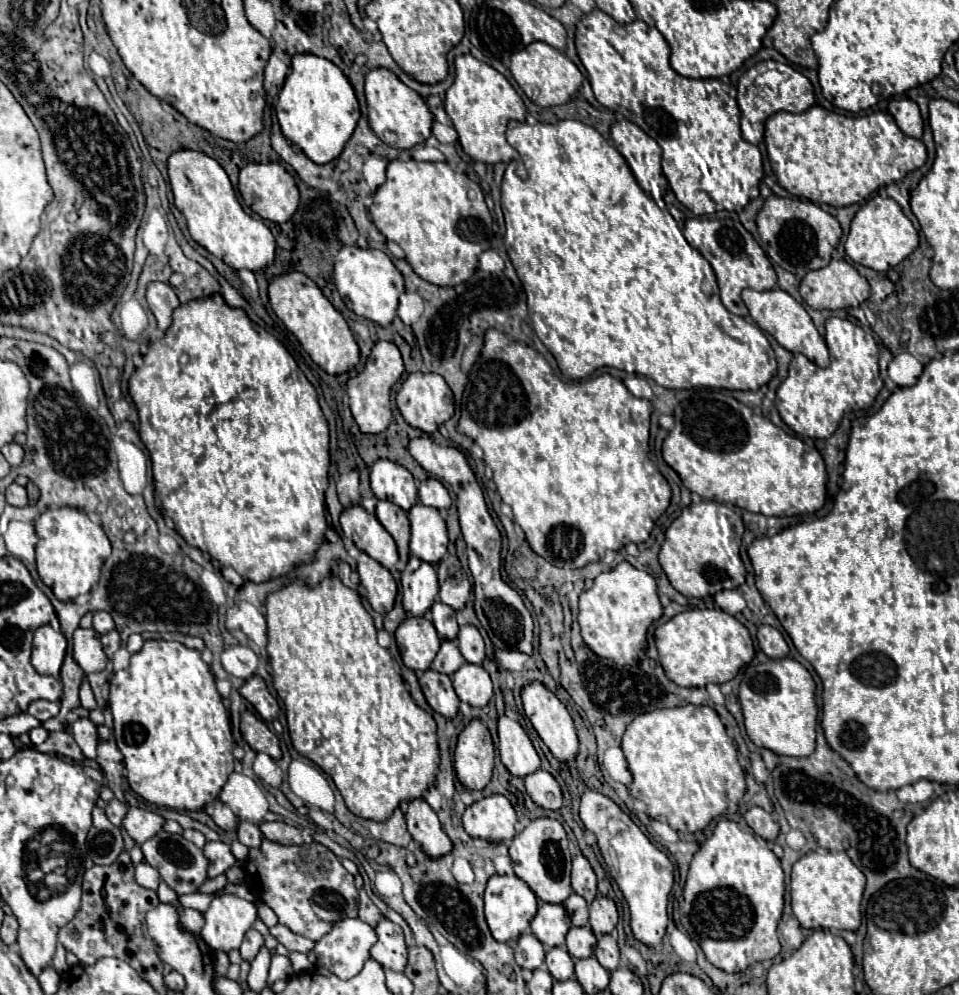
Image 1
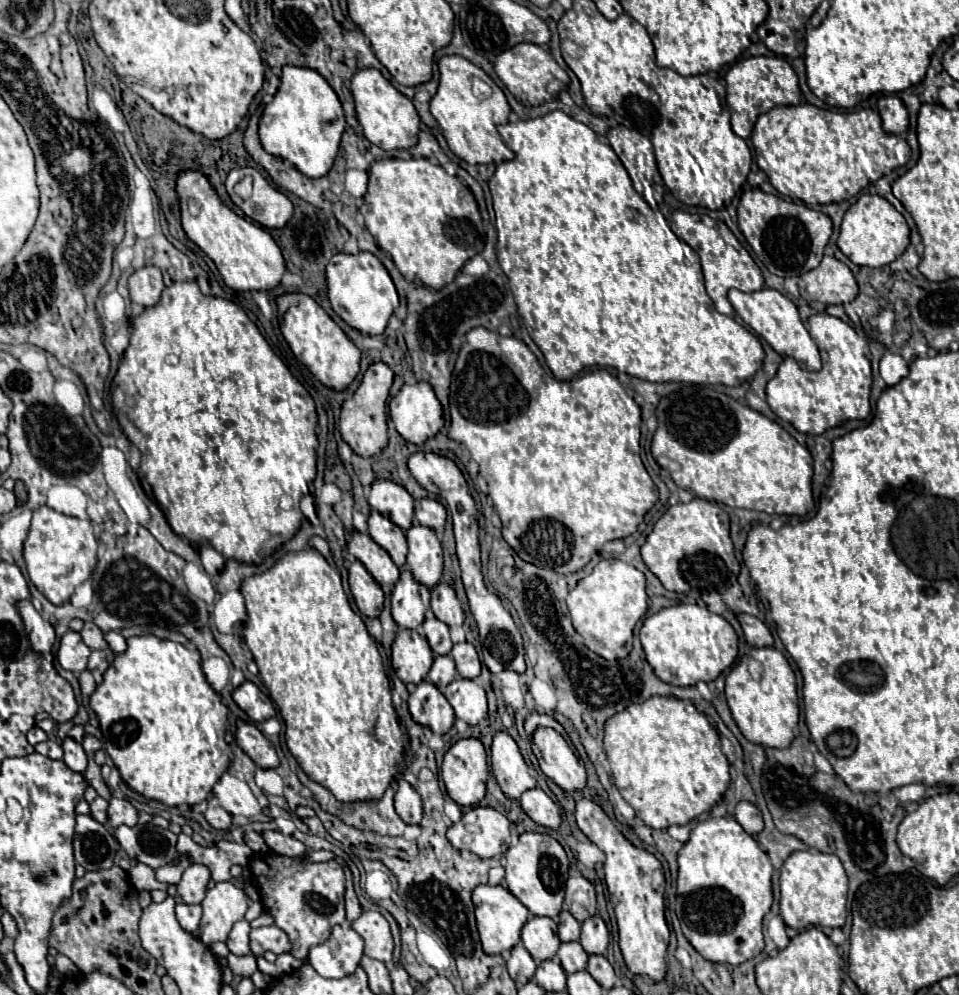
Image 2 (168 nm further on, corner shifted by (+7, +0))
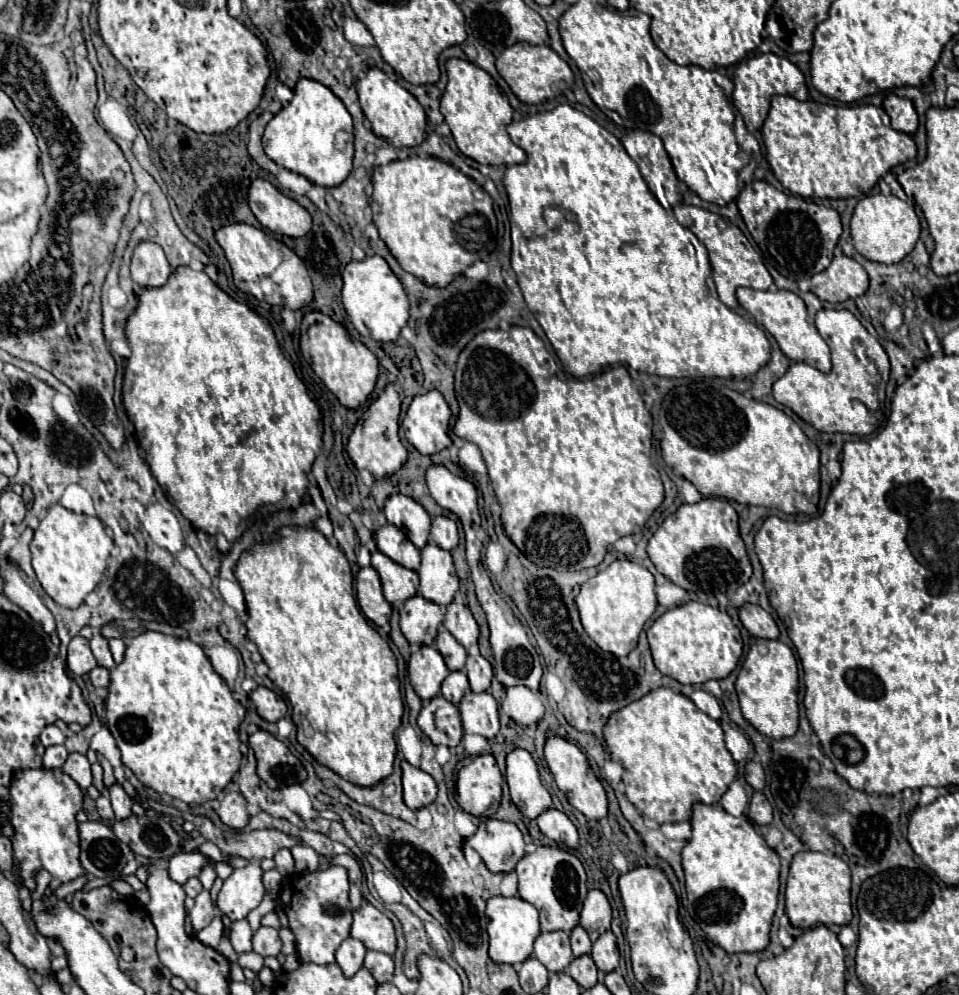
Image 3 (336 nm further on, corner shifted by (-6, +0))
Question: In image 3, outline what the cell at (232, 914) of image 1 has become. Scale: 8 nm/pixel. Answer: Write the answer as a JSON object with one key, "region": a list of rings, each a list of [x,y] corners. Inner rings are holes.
{"region":[[[247,865],[243,869],[235,869],[223,883],[219,897],[217,897],[217,907],[223,917],[229,917],[231,921],[241,921],[259,907],[265,887],[261,883],[261,867],[257,865]]]}

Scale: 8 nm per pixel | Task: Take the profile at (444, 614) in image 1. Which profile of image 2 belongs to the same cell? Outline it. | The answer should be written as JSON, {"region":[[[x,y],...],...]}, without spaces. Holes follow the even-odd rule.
{"region":[[[432,611],[426,613],[426,619],[424,619],[424,625],[422,627],[424,627],[424,637],[430,643],[430,649],[436,655],[448,655],[450,649],[452,649],[450,629],[442,621],[438,621]]]}

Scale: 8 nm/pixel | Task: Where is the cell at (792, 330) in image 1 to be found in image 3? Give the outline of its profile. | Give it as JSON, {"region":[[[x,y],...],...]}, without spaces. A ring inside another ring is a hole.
{"region":[[[739,287],[737,289],[737,299],[739,305],[749,311],[755,321],[765,327],[775,341],[779,343],[781,351],[793,359],[793,361],[803,361],[823,373],[831,371],[831,353],[829,347],[825,343],[825,339],[819,335],[819,331],[815,329],[815,325],[809,323],[807,317],[807,307],[803,303],[803,299],[791,291],[785,289],[769,289],[769,291],[755,291],[755,289],[747,289],[747,287]]]}

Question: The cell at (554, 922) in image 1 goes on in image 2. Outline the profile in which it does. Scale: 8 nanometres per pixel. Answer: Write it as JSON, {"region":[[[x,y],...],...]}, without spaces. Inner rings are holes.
{"region":[[[528,917],[522,927],[522,943],[534,961],[540,963],[552,959],[560,945],[556,923],[550,917]]]}

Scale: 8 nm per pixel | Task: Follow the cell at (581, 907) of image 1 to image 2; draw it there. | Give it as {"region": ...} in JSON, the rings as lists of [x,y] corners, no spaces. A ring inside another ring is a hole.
{"region":[[[562,911],[558,915],[558,937],[562,943],[578,941],[580,937],[580,923],[568,911]]]}

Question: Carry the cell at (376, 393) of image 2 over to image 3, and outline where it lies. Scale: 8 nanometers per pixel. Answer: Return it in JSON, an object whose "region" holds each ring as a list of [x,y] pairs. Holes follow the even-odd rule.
{"region":[[[387,383],[383,391],[377,395],[375,401],[371,401],[369,409],[363,413],[363,417],[357,421],[357,425],[351,431],[347,453],[357,469],[367,469],[375,477],[387,477],[395,473],[407,459],[407,449],[403,447],[399,439],[399,393],[393,383]]]}

